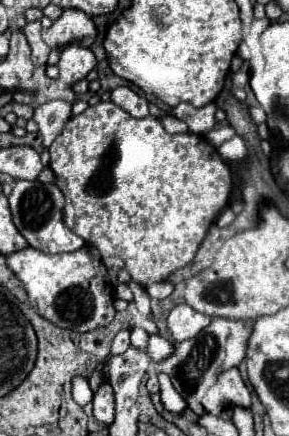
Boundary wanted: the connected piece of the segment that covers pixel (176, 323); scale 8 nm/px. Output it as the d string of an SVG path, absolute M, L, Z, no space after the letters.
M187 303L175 305L167 317L167 325L175 341L185 341L185 339L195 337L209 323L211 323L209 315L201 315L199 311L193 311L193 307L189 307Z

